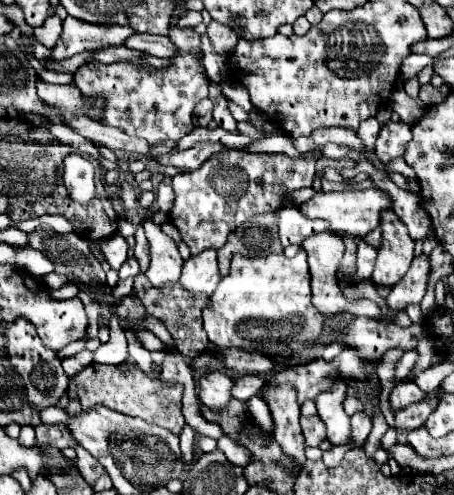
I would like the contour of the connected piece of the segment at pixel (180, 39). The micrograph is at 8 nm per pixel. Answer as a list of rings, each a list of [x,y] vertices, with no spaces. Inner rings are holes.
[[[177,25],[171,27],[169,39],[179,47],[179,55],[173,57],[173,65],[169,69],[153,69],[153,67],[143,67],[139,71],[139,63],[89,63],[79,67],[75,81],[83,97],[105,97],[107,105],[103,109],[103,123],[111,127],[119,127],[127,135],[135,135],[145,139],[149,145],[157,145],[163,141],[179,141],[193,129],[193,109],[195,105],[209,95],[207,91],[207,75],[201,65],[201,49],[199,49],[199,35],[193,29],[179,29]]]

